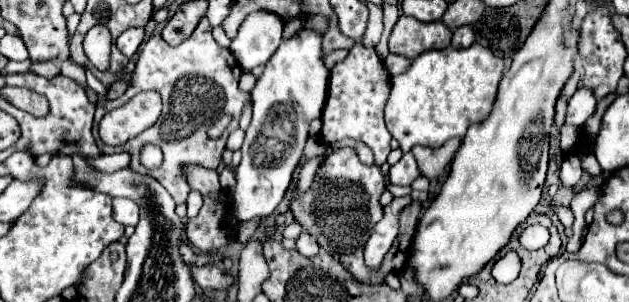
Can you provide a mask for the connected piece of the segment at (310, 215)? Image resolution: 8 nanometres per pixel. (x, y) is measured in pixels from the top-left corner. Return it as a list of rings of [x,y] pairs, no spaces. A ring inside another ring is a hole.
[[[341,148],[337,152],[331,152],[325,160],[325,168],[321,170],[323,176],[315,176],[313,186],[307,194],[297,196],[291,200],[291,214],[297,218],[303,228],[323,244],[333,254],[341,256],[341,264],[355,276],[359,284],[383,284],[387,274],[395,270],[397,256],[407,252],[415,228],[415,220],[419,218],[419,208],[407,208],[399,214],[399,236],[397,244],[391,250],[385,266],[381,266],[377,272],[369,272],[363,264],[363,244],[369,238],[369,230],[383,218],[383,206],[379,204],[379,198],[383,194],[383,174],[377,164],[365,166],[357,152],[353,148]],[[403,216],[413,218],[413,222],[403,220]]]

